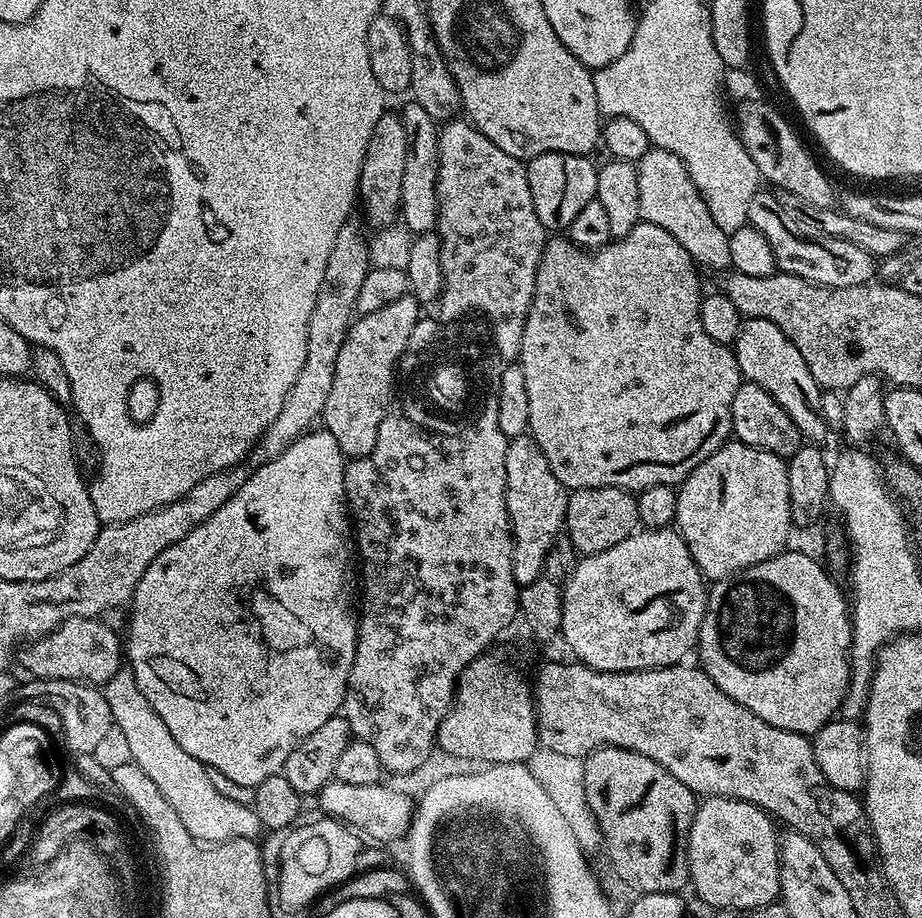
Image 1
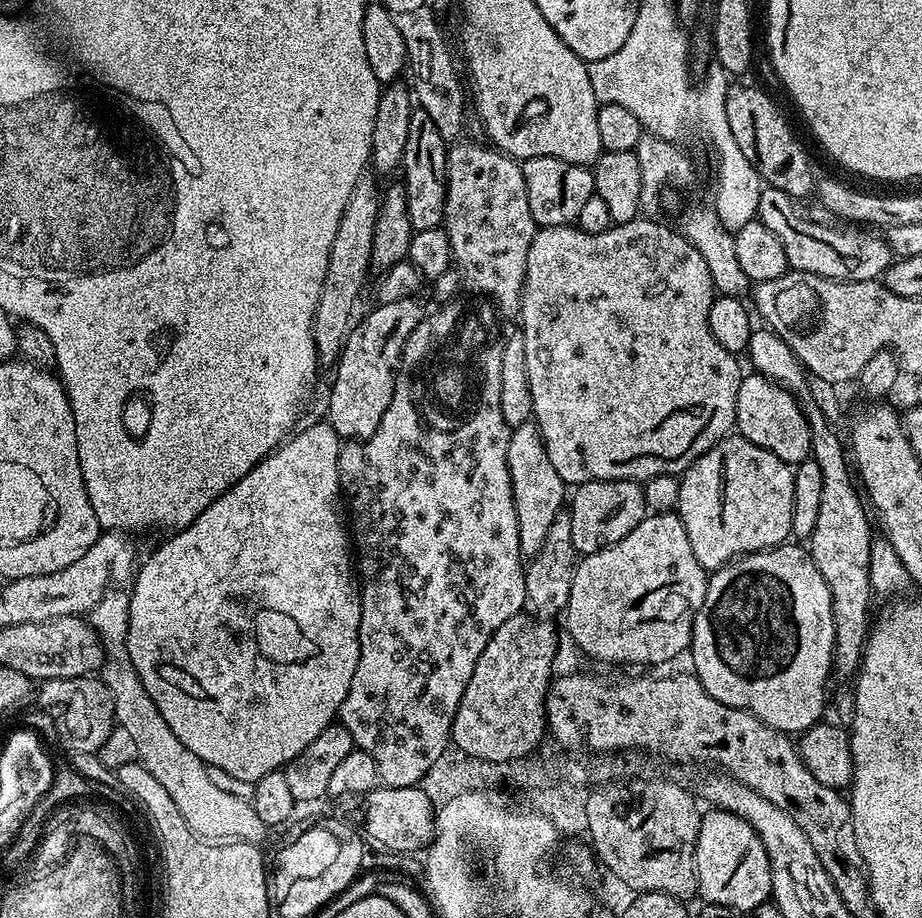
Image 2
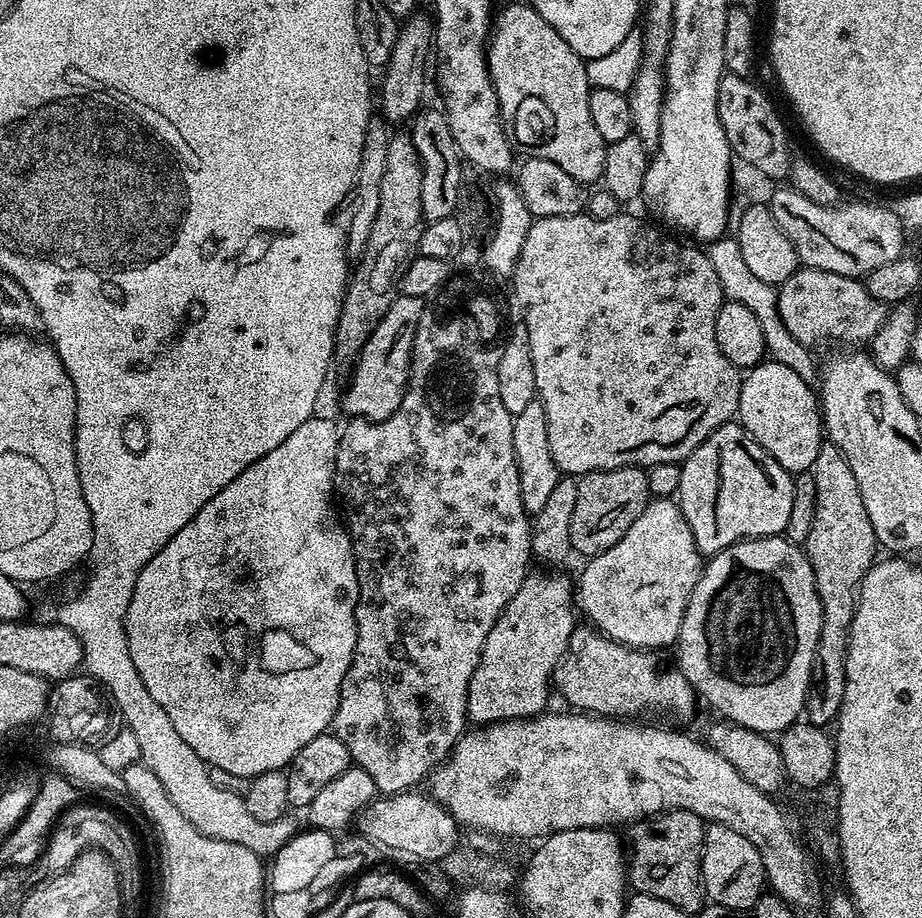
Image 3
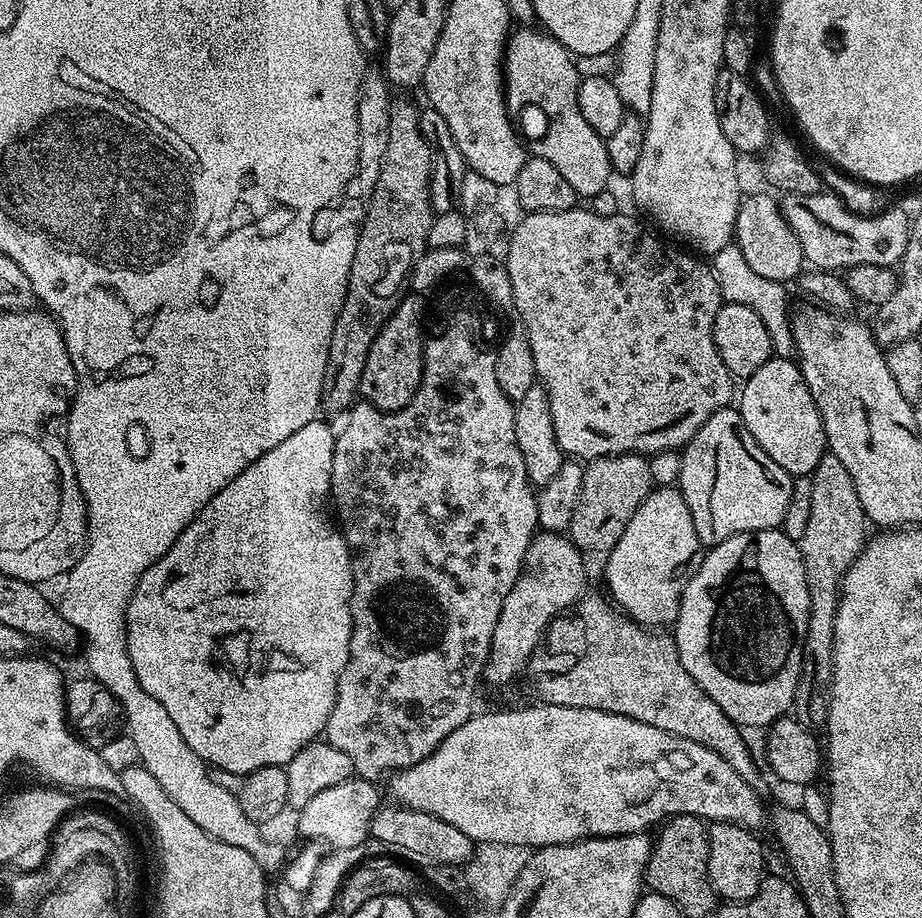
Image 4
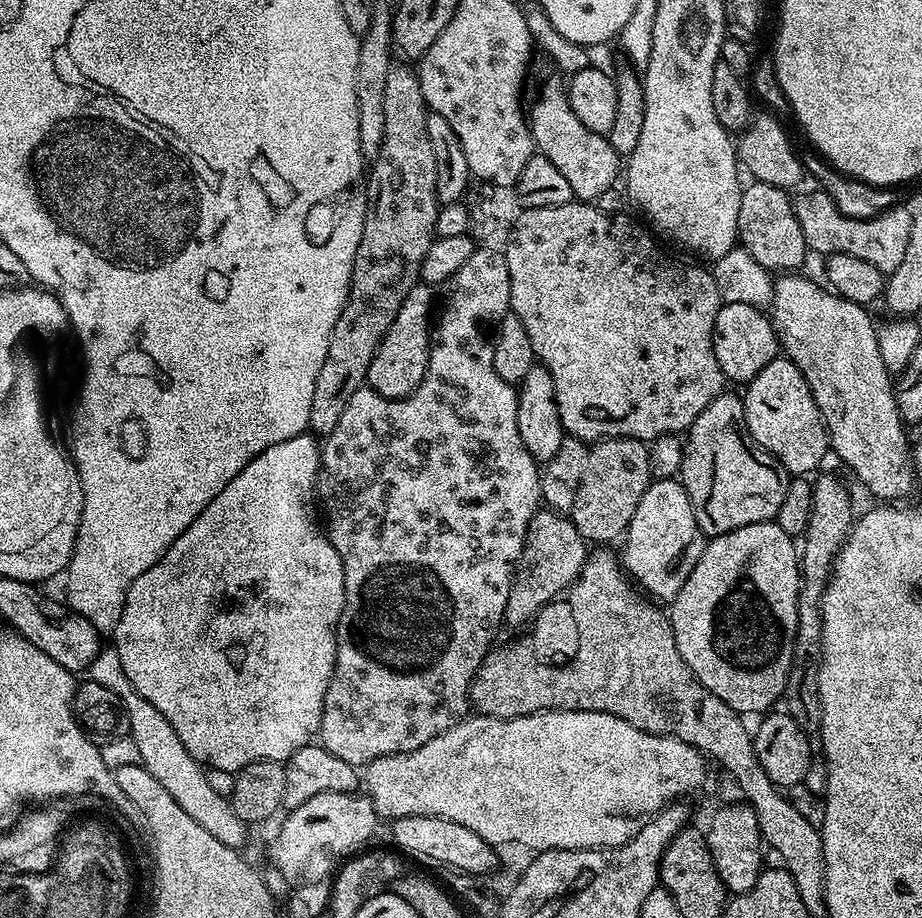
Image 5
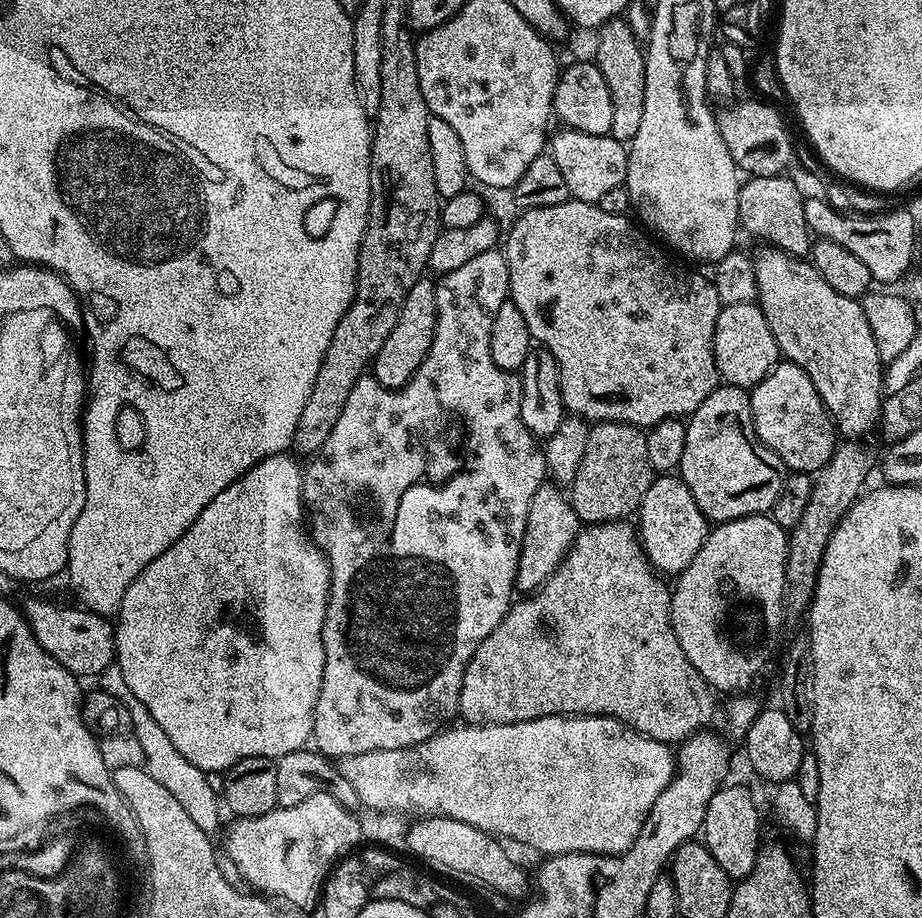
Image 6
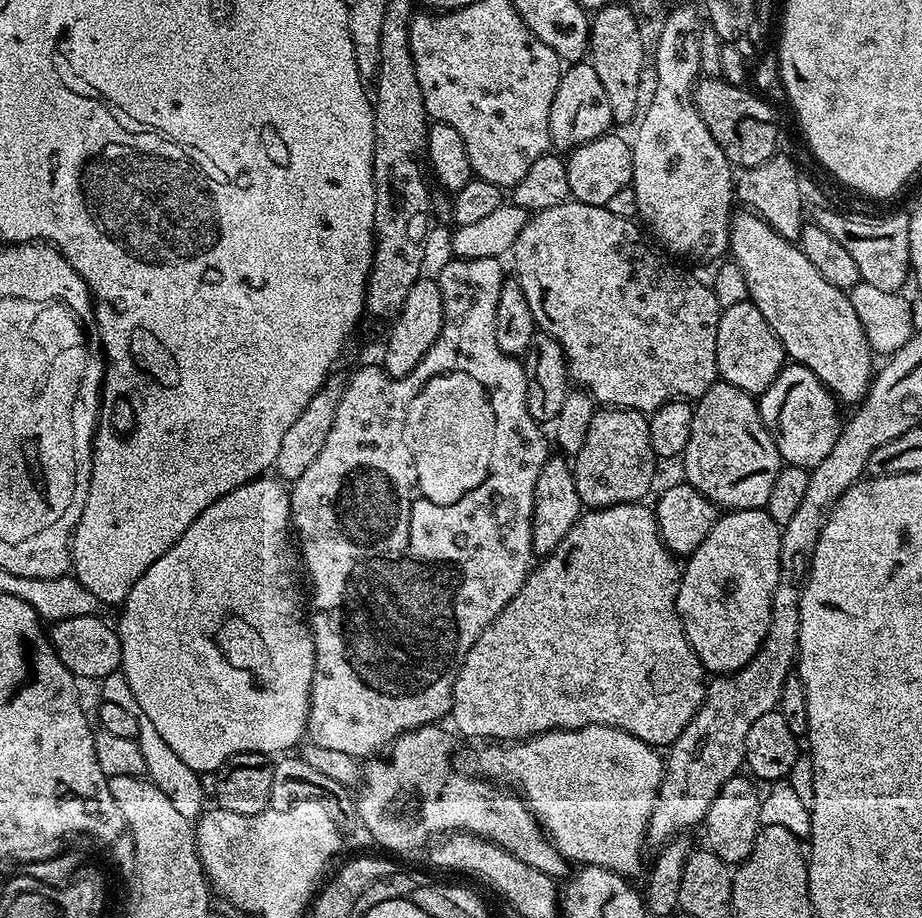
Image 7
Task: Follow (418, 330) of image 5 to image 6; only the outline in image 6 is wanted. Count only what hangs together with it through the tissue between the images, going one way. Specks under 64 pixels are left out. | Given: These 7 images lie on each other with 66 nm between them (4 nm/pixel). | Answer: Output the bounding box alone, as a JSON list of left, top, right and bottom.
[370,278,436,388]

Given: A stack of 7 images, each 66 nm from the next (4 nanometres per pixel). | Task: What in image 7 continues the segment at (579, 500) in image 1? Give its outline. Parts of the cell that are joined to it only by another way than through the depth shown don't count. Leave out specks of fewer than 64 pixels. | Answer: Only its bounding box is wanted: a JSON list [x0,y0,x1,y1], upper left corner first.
[572,407,658,510]

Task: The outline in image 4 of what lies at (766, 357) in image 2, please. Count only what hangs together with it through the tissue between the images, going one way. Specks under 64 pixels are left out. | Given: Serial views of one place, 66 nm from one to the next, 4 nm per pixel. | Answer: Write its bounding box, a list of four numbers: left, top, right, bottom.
[794,454,866,730]

